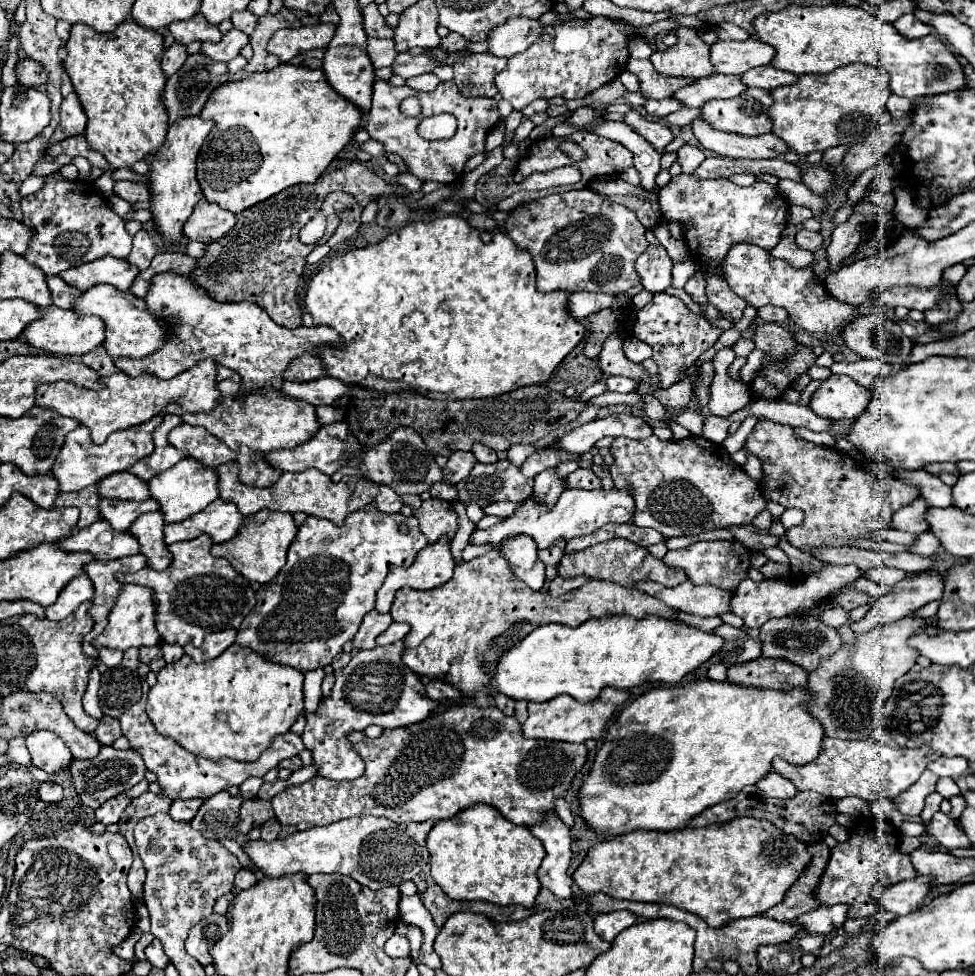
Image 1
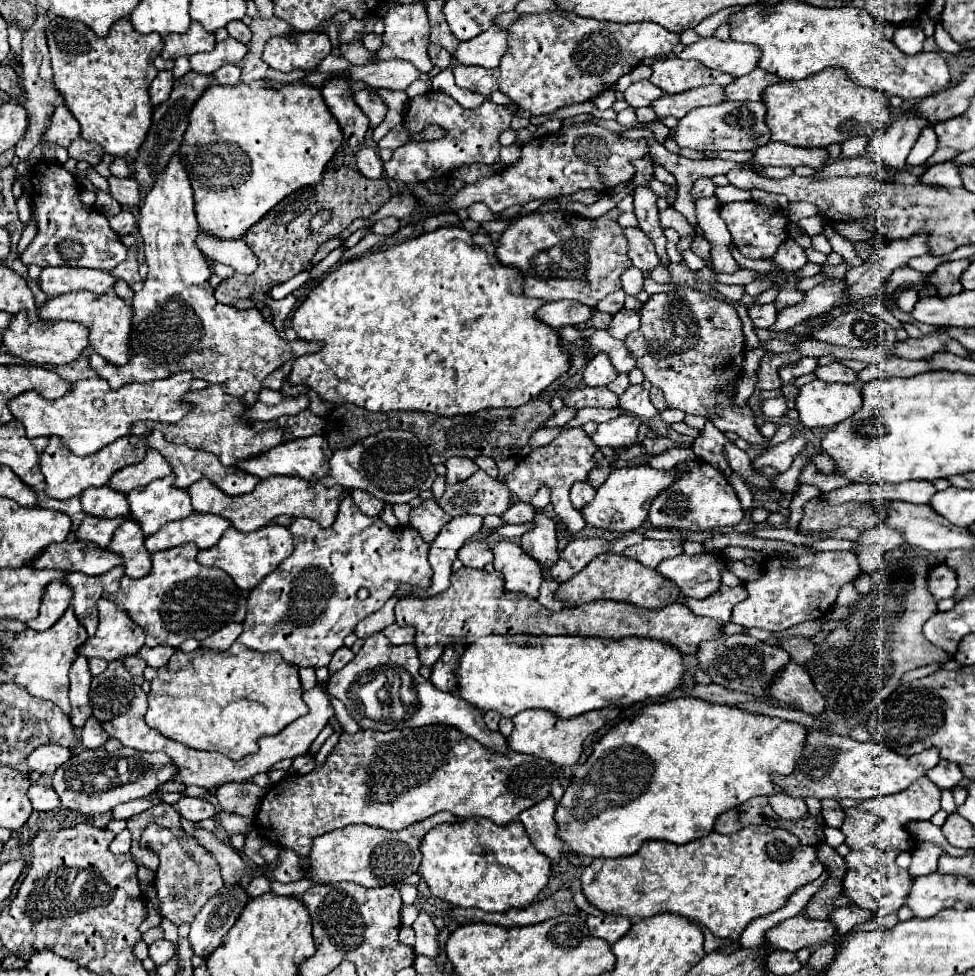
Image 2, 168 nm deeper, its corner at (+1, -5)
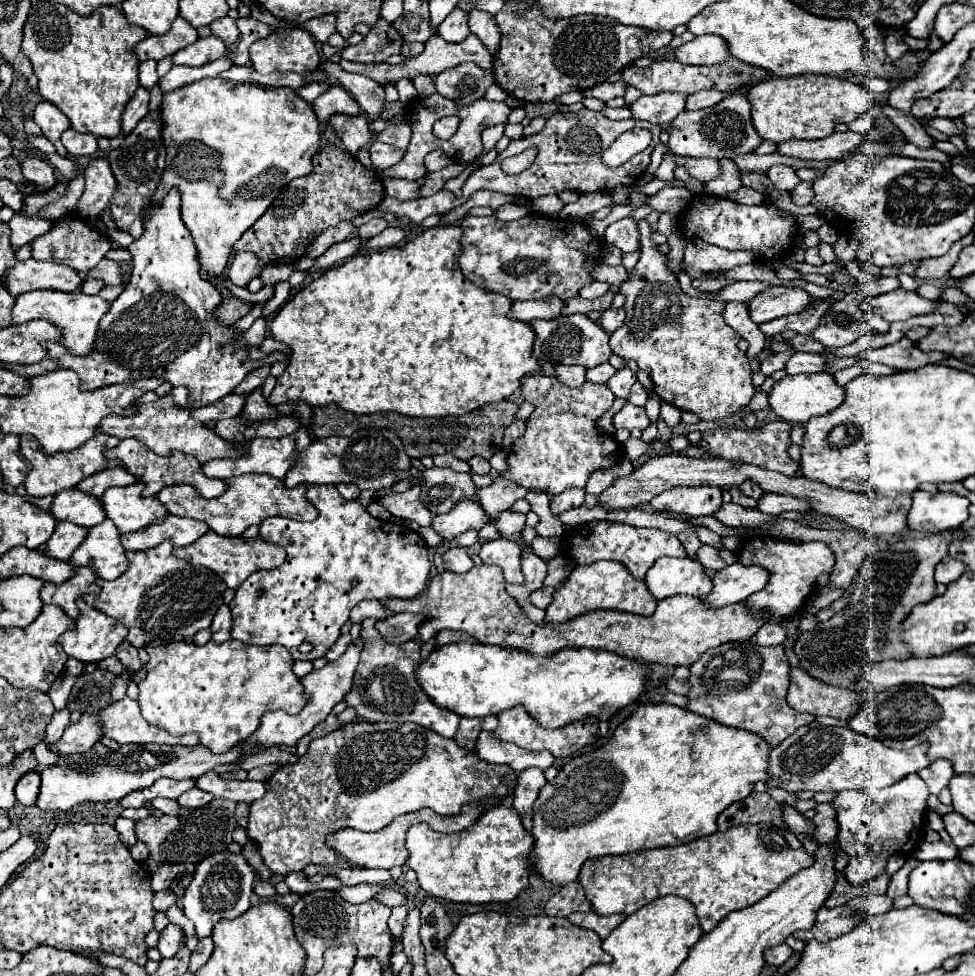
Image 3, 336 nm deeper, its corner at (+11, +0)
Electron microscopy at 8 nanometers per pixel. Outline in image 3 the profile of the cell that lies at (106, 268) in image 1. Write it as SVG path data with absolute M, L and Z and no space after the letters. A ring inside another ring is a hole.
M16 261L14 269L6 273L4 285L12 297L34 289L54 289L54 291L78 291L82 279L74 269L50 261Z

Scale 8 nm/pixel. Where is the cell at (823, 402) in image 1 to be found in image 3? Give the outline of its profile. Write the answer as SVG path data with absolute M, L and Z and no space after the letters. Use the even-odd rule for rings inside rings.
M814 373L814 375L786 375L784 379L776 381L770 395L768 403L770 409L784 421L792 425L804 425L806 421L792 421L792 419L812 419L818 415L826 415L840 407L844 401L844 389L834 381L830 373Z

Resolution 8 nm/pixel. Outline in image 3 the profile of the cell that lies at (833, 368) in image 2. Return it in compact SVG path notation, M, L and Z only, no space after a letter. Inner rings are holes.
M794 353L786 361L786 373L820 373L824 371L824 357L818 353Z

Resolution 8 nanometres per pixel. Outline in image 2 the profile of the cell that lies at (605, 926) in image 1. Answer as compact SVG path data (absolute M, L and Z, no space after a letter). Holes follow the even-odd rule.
M608 914L608 916L590 916L586 920L586 924L588 924L592 936L614 944L618 938L622 938L630 930L632 920L628 916Z

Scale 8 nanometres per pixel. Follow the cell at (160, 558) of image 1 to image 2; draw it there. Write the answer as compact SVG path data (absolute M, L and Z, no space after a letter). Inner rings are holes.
M126 520L116 532L108 550L122 556L122 564L126 566L126 576L130 578L144 578L152 570L150 552L144 550L144 532L140 530L138 522Z

